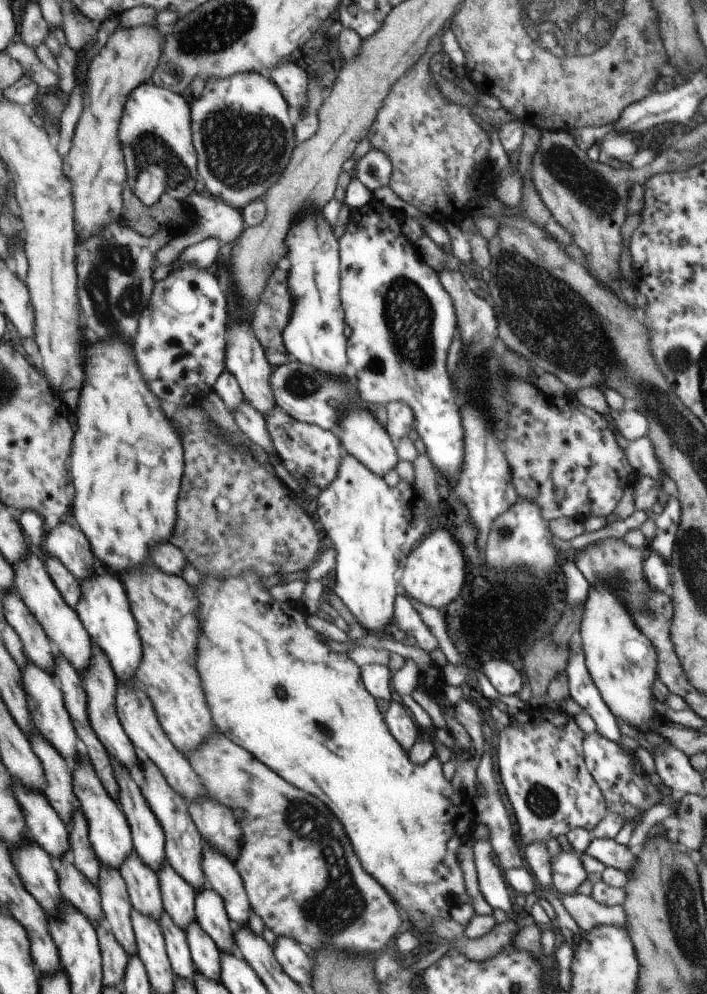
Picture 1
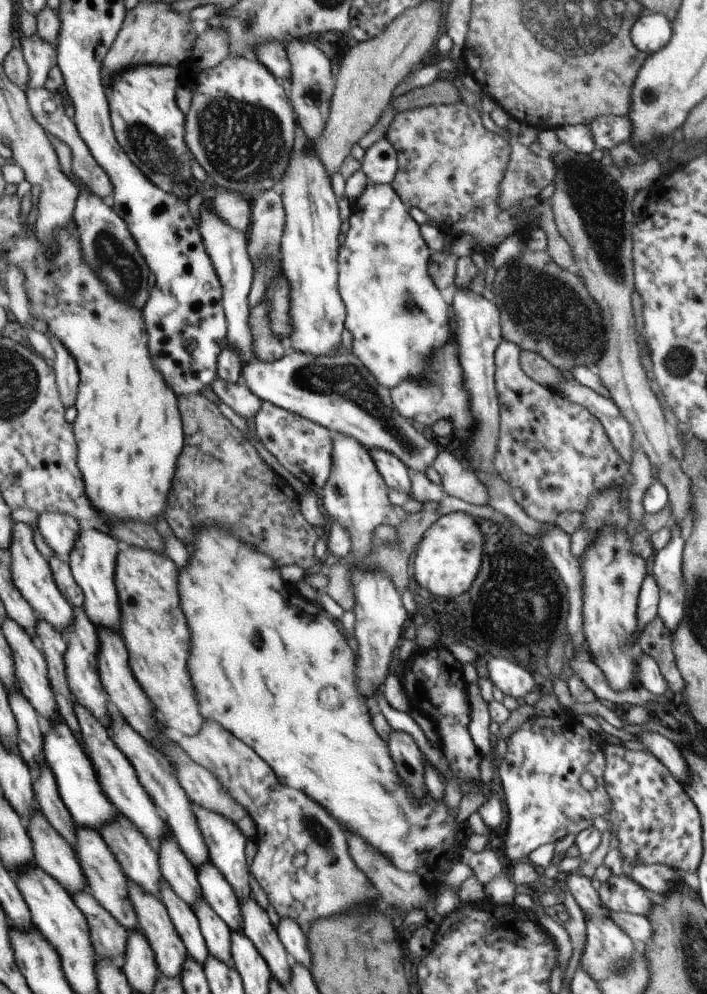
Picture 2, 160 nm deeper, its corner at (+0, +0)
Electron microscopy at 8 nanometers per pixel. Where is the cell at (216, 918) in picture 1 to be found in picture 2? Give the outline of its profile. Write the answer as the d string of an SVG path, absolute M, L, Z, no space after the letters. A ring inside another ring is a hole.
M205 862L199 866L198 880L202 889L202 896L213 906L213 910L227 922L231 932L241 932L243 929L243 914L241 914L242 904L229 884L229 880L221 874L221 870Z

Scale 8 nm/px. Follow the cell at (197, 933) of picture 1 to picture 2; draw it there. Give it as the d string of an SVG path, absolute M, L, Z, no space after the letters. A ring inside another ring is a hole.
M205 898L197 900L194 912L199 918L199 926L205 936L209 956L227 962L227 966L231 968L235 967L233 954L231 954L232 932L227 922L213 910L213 906Z

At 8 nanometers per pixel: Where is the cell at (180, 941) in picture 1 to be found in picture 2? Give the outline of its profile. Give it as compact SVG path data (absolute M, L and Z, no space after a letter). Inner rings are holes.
M167 881L165 884L161 884L160 899L168 909L177 933L184 941L188 958L193 958L193 962L197 962L197 964L205 965L205 962L210 958L209 950L207 950L205 936L201 932L199 918L197 918L194 908L191 908L185 900L181 900L181 896L177 896L177 892L171 888L171 884Z

